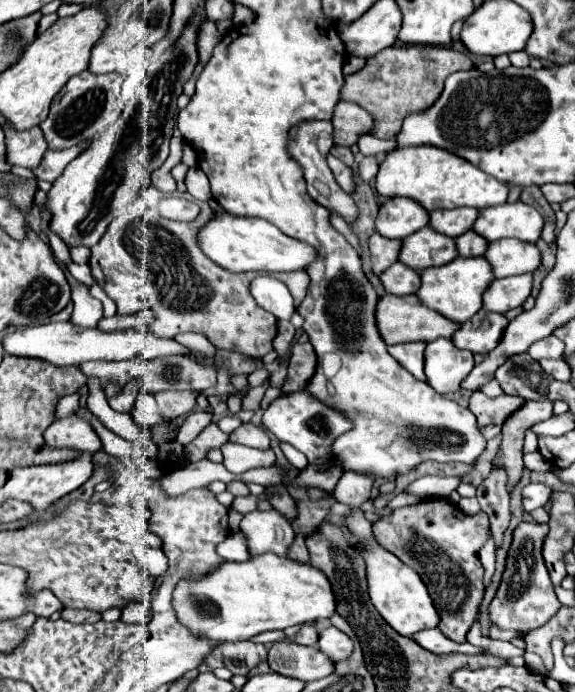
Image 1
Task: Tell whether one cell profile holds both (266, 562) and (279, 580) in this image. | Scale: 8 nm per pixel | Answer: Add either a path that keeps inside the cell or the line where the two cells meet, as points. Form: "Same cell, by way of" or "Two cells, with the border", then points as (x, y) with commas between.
Same cell, by way of (270, 571)

